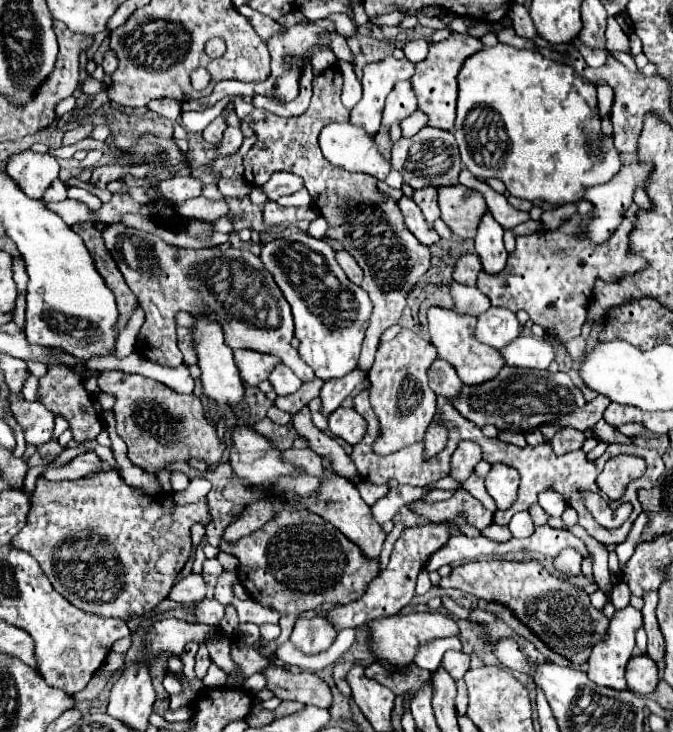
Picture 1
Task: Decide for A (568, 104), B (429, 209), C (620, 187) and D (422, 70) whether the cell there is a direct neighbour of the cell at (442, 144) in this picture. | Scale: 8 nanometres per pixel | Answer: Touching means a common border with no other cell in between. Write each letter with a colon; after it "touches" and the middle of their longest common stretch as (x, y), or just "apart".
A: touches (458, 149)
B: touches (426, 186)
C: apart
D: touches (440, 128)

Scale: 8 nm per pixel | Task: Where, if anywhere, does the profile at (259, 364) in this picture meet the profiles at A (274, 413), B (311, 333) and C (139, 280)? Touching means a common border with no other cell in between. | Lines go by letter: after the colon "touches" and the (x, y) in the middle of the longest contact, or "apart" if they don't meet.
A: apart
B: apart
C: touches (259, 352)

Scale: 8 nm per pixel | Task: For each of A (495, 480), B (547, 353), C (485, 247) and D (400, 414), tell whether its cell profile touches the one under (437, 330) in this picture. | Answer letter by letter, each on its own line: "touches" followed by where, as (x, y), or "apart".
A: apart
B: touches (501, 356)
C: apart
D: touches (436, 350)

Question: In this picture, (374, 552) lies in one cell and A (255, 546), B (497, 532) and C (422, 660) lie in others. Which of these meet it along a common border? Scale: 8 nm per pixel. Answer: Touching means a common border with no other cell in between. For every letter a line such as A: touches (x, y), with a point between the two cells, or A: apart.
A: touches (343, 534)
B: apart
C: apart

